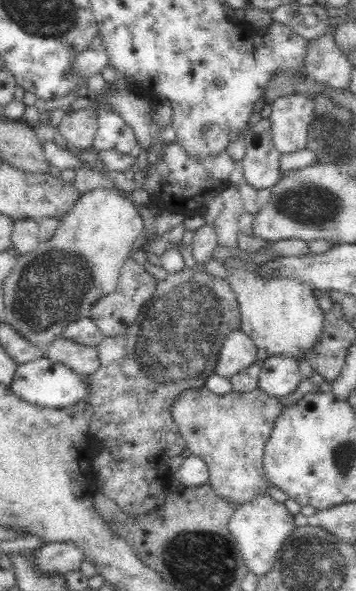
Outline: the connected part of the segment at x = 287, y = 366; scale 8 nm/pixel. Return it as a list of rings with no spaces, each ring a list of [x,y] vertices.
[[[276,355],[260,363],[258,384],[266,394],[273,397],[288,396],[300,386],[303,378],[295,358]]]

